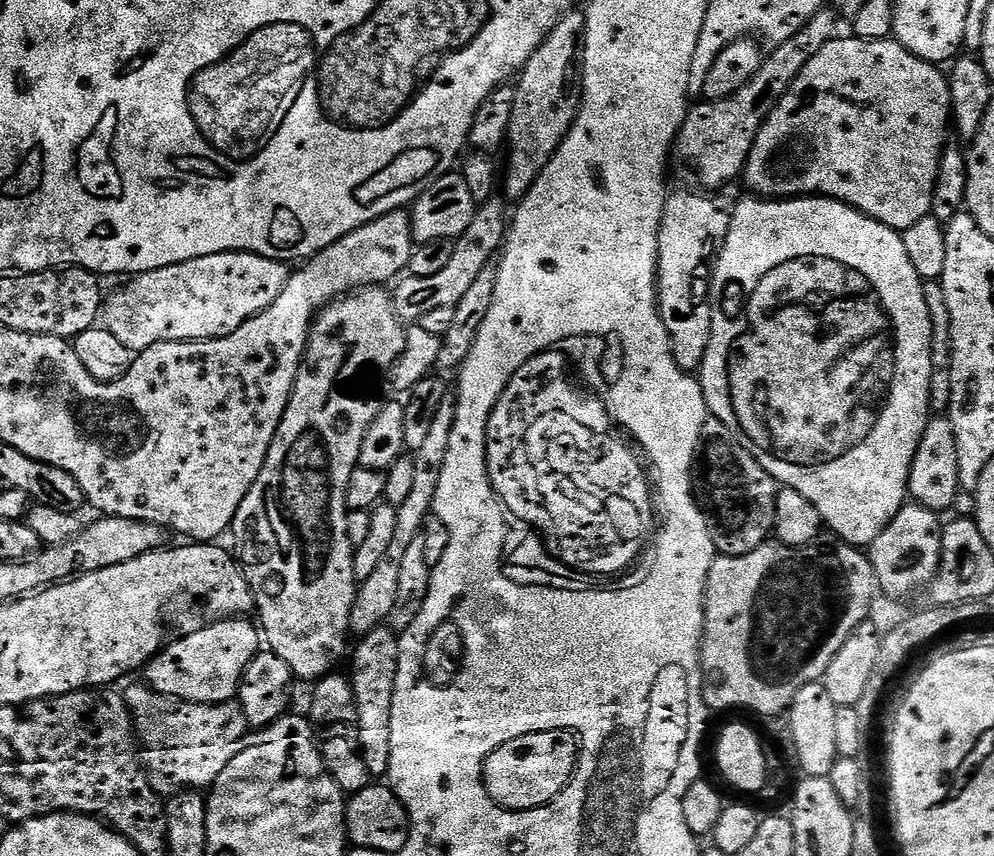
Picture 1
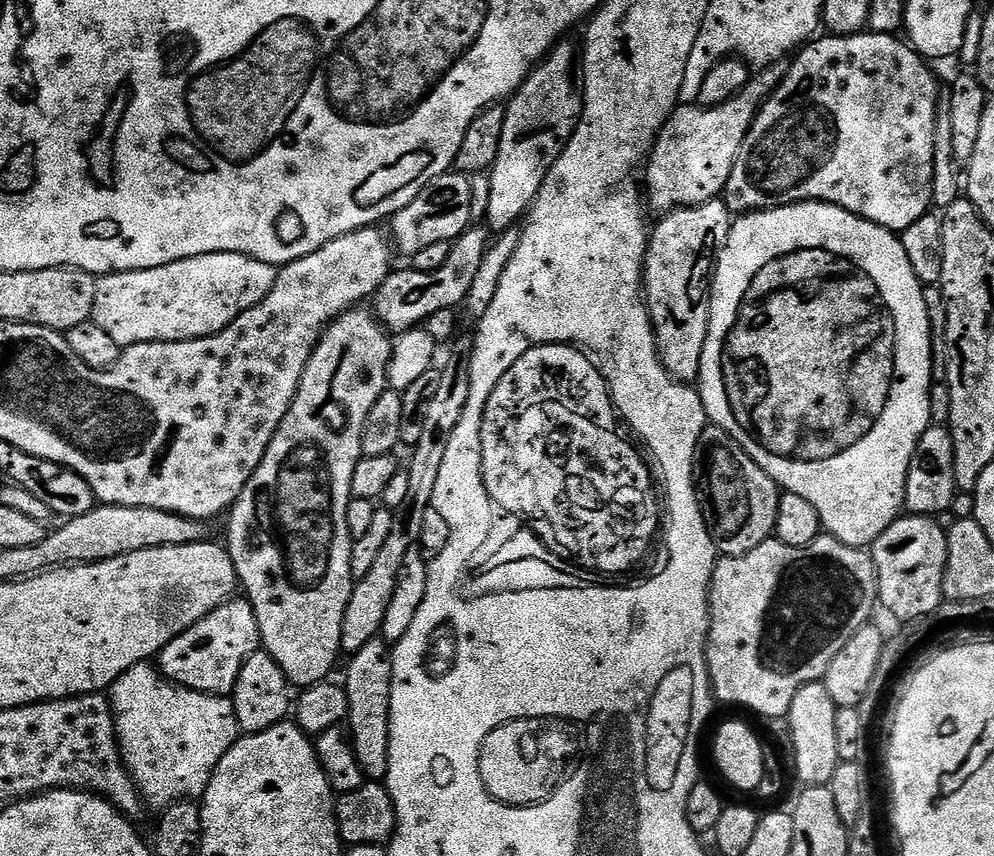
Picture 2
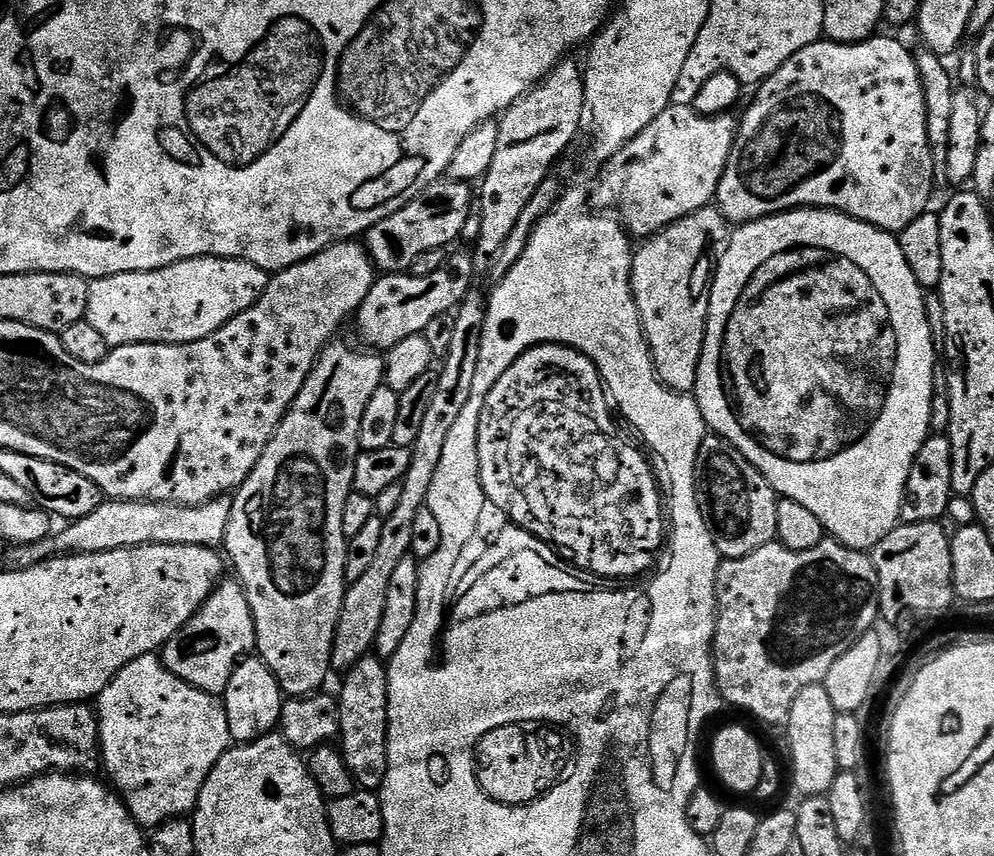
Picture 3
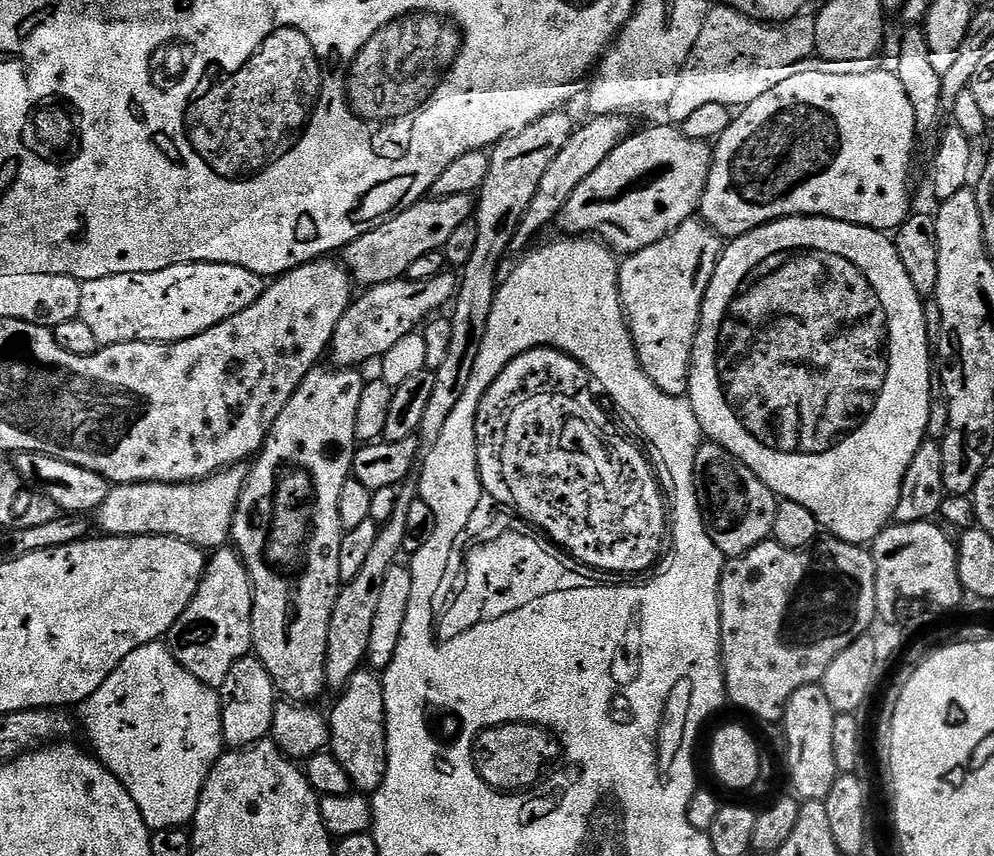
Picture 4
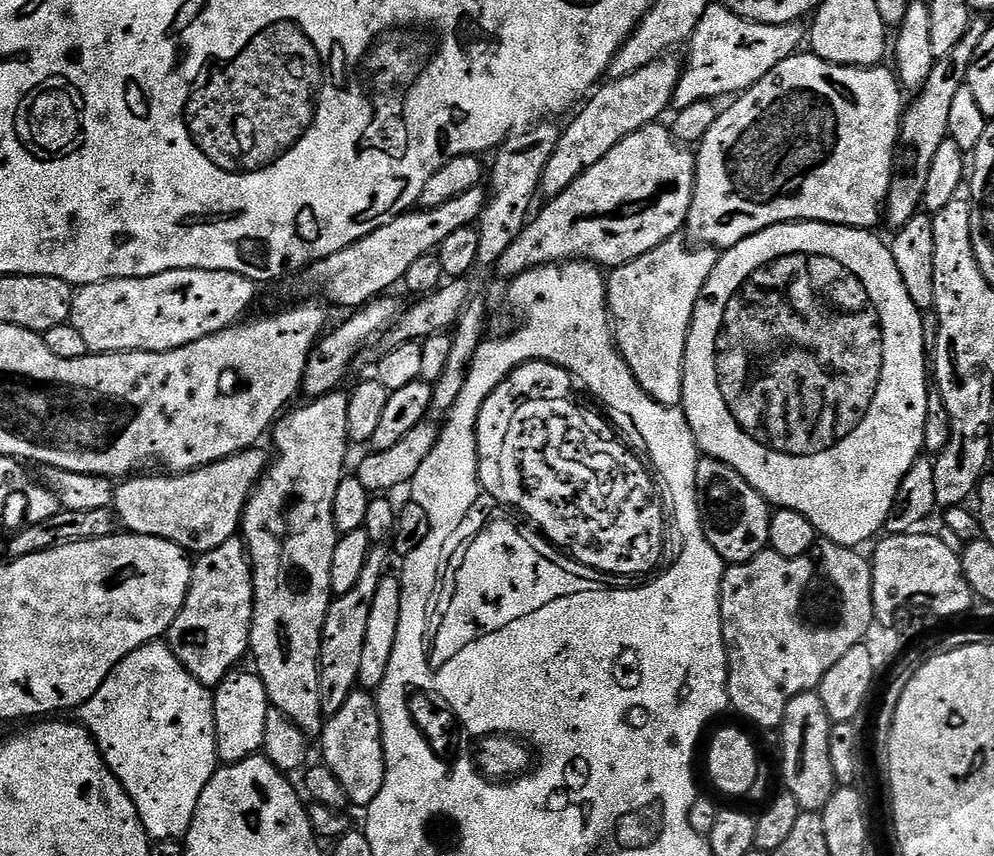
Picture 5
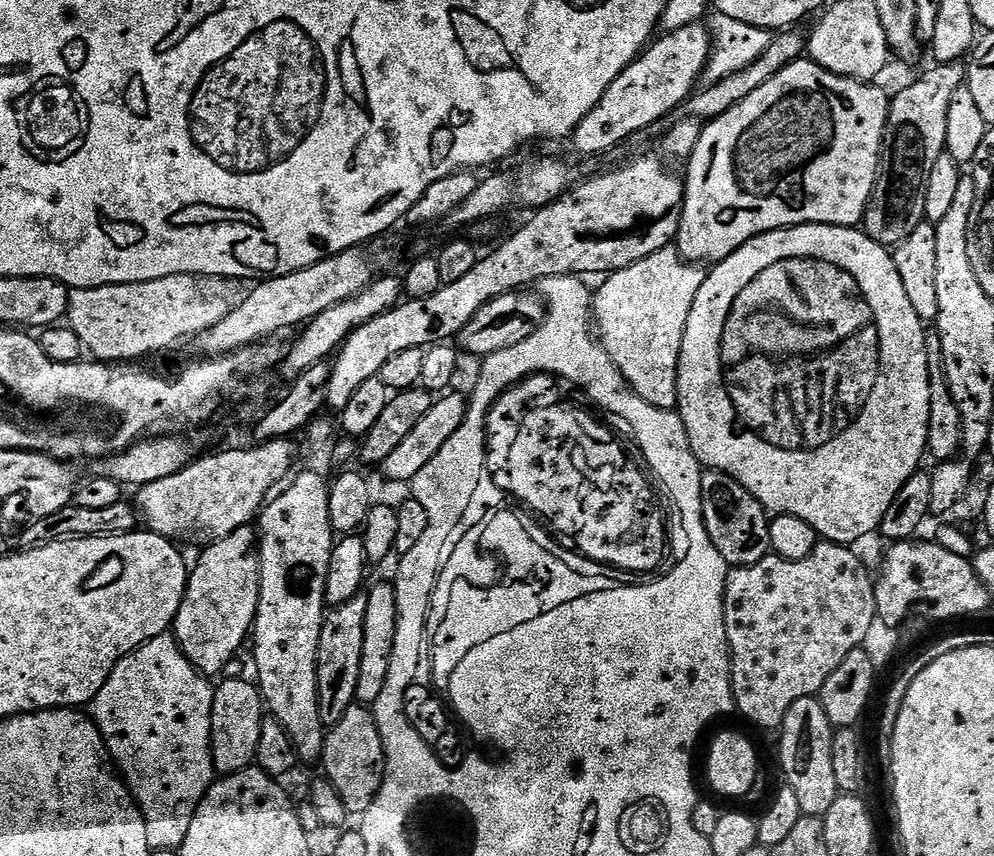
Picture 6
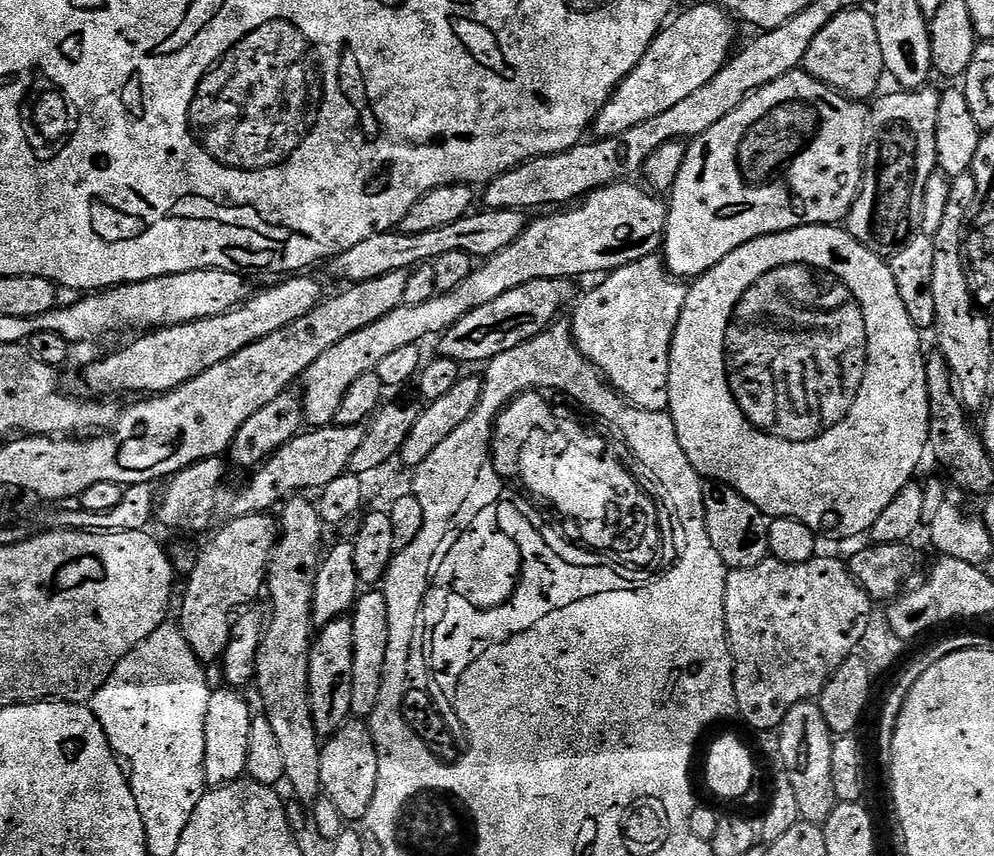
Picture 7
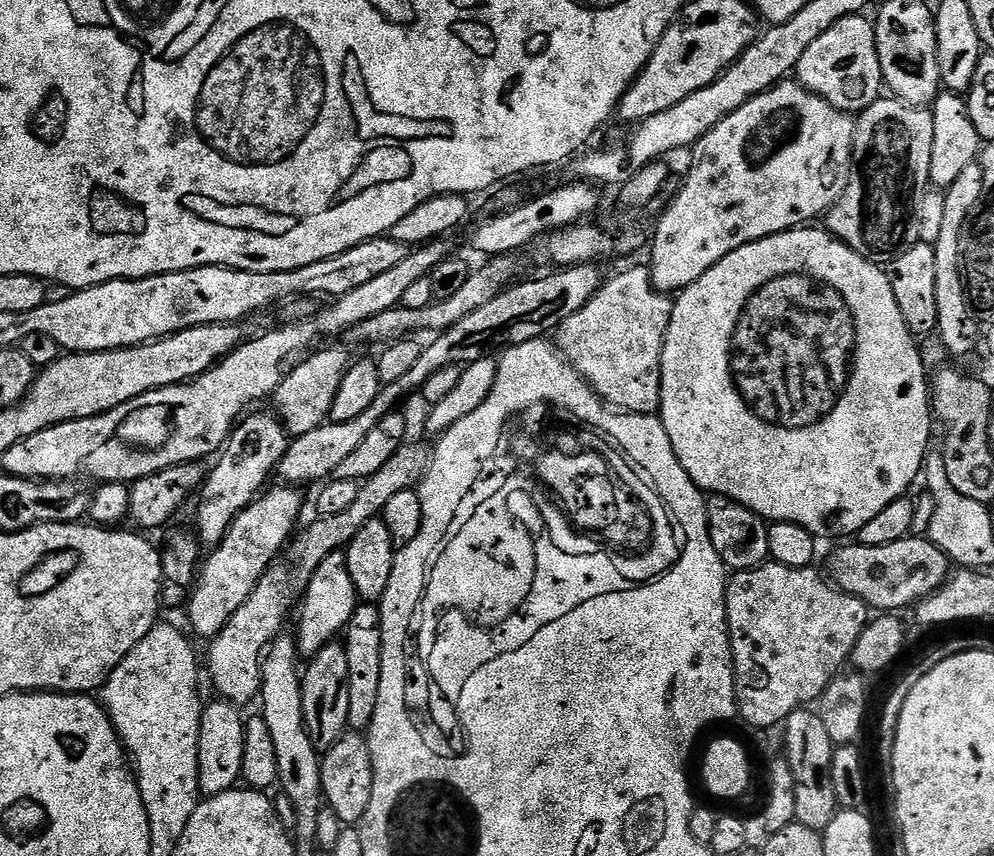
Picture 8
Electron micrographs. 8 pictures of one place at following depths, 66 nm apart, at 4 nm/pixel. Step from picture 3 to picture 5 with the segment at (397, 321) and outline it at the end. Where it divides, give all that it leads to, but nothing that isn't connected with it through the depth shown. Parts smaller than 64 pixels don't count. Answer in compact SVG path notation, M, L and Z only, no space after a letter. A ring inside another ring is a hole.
M392 294L378 296L375 300L371 300L369 304L364 305L364 307L355 309L349 315L352 316L349 320L342 321L336 329L333 327L316 345L304 371L303 395L306 394L305 397L315 398L337 391L341 387L340 383L347 378L348 371L351 370L352 363L356 360L356 355L371 340L378 339L384 331L385 335L400 319L401 315L402 307L400 308L399 302L392 297Z

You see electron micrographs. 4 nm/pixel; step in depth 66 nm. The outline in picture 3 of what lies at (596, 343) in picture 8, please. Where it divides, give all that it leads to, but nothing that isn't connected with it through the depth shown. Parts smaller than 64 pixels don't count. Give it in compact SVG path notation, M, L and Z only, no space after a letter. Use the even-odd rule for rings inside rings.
M709 206L689 216L675 220L673 224L645 239L635 249L632 257L632 296L636 299L640 324L652 352L652 363L660 381L674 392L692 394L696 391L698 366L704 345L704 331L708 325L708 303L712 293L714 265L721 255L722 246L730 239L730 225L719 207Z

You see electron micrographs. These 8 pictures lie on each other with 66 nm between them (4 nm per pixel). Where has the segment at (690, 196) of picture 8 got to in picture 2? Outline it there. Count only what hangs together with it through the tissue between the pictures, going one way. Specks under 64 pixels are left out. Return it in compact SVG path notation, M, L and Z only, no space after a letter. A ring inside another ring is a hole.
M824 34L819 38L813 39L811 43L799 49L798 55L792 61L796 60L785 71L784 81L776 87L776 91L768 97L768 101L760 107L760 113L754 118L754 122L750 126L750 130L746 134L746 138L742 142L742 150L738 154L738 162L734 162L734 171L730 174L730 182L724 187L723 203L727 204L729 212L733 214L745 214L747 212L764 212L768 208L785 208L787 204L805 204L807 200L818 200L822 204L837 204L838 207L844 208L850 214L861 216L863 220L874 222L878 226L882 226L886 230L894 233L902 233L910 226L914 226L914 222L918 222L918 218L922 218L933 207L932 203L932 183L934 182L934 154L935 154L935 122L936 108L939 106L939 100L942 95L940 84L936 81L936 76L931 72L929 65L923 56L916 51L915 48L909 46L903 39L891 36L877 36L875 34L857 34L855 36L837 36L835 34Z

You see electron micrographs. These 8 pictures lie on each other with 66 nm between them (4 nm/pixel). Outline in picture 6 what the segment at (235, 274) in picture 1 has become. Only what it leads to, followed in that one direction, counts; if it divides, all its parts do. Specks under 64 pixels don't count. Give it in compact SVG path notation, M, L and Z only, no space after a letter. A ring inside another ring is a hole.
M182 275L137 284L73 288L68 293L66 324L78 334L93 361L138 362L142 356L164 352L179 340L193 339L217 325L245 300L247 291L241 284L231 277Z

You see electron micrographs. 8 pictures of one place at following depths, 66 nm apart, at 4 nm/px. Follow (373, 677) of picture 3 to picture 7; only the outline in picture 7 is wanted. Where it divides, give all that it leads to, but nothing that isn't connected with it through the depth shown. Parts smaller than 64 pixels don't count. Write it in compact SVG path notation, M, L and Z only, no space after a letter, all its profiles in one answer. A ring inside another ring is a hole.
M349 719L333 736L323 741L320 749L320 786L323 795L338 806L338 814L342 814L345 822L363 821L366 810L370 810L374 790L378 790L379 761L372 729L363 719Z

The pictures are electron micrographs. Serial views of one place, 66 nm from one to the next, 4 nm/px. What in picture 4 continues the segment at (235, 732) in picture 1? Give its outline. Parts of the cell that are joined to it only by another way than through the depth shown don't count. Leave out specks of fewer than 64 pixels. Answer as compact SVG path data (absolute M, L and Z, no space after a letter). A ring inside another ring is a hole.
M167 643L147 644L122 658L122 662L94 690L90 699L79 705L80 720L88 731L91 751L108 771L113 772L134 798L153 833L191 825L202 798L208 775L226 751L222 728L222 696L211 684L204 684L174 658Z

